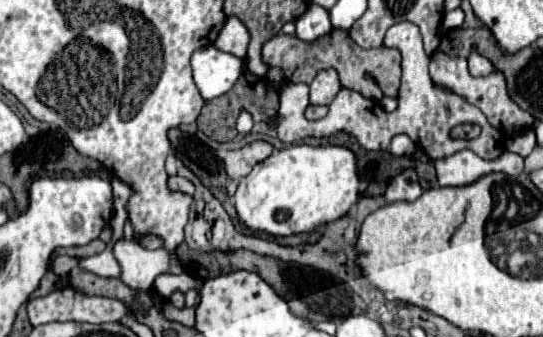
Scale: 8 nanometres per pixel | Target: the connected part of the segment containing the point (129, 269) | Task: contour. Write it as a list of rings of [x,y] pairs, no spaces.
[[[128,222],[123,236],[117,240],[117,260],[123,270],[121,280],[139,292],[139,302],[143,304],[143,310],[147,310],[151,306],[149,290],[153,288],[153,280],[169,270],[170,255],[165,248],[141,248],[133,235],[133,227]]]

